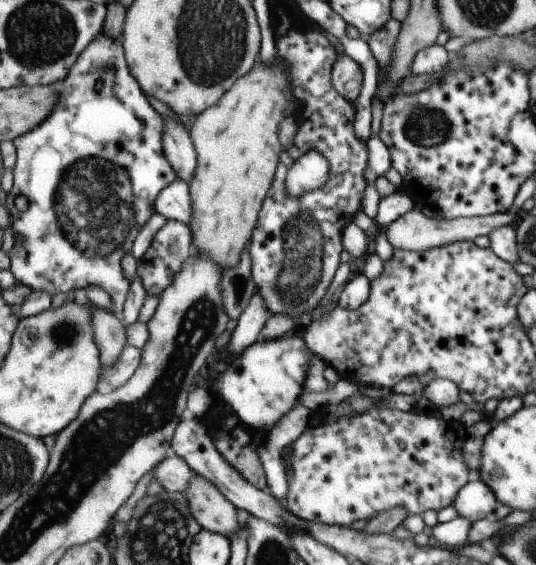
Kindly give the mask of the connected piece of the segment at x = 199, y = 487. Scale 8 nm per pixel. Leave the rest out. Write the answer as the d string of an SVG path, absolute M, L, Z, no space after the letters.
M194 474L184 494L189 499L189 507L194 518L206 530L232 538L241 529L237 507L217 484L210 482L208 478Z

